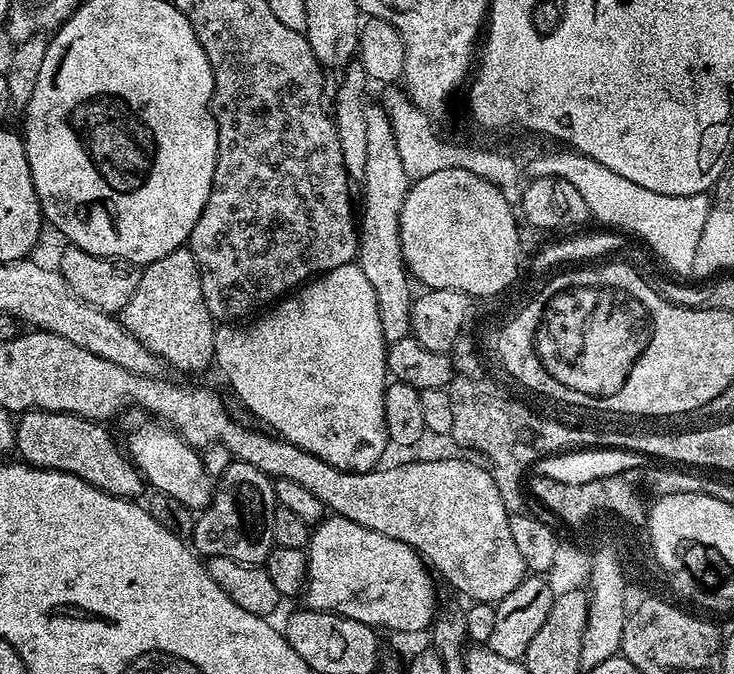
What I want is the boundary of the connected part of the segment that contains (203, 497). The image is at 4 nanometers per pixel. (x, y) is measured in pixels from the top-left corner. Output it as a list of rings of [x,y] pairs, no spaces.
[[[152,418],[145,421],[128,436],[126,452],[132,463],[155,491],[170,494],[170,498],[178,498],[178,502],[193,510],[203,510],[212,501],[214,480],[206,474],[200,461],[200,452],[163,423]]]

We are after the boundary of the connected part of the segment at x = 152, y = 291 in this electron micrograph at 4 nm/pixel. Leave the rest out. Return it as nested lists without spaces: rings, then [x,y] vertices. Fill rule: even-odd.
[[[187,247],[176,248],[166,258],[155,260],[152,264],[143,265],[138,290],[134,290],[134,298],[126,302],[118,319],[126,331],[134,334],[146,350],[160,357],[161,361],[173,364],[180,372],[200,372],[207,364],[213,363],[216,354],[217,321],[213,320],[206,306],[206,298],[202,294],[200,271],[196,265],[194,254]]]

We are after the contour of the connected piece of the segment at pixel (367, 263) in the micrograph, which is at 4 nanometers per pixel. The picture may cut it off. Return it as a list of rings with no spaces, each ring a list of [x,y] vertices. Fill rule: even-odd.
[[[374,120],[369,121],[367,130],[368,156],[366,174],[362,181],[365,190],[364,208],[360,210],[360,246],[357,248],[356,262],[374,289],[383,336],[388,343],[392,343],[411,333],[409,320],[412,317],[414,291],[410,288],[411,279],[401,252],[401,208],[410,187],[410,178],[402,166],[387,123],[376,124]]]

